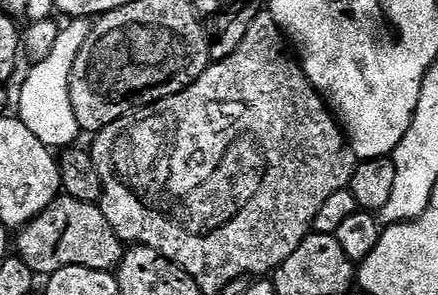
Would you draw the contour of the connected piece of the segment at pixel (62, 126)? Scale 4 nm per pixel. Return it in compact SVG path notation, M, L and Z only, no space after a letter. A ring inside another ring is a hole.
M75 18L71 24L60 27L57 42L53 42L53 50L49 50L49 58L45 62L34 65L31 73L23 80L23 89L19 92L18 119L39 141L52 150L66 150L76 143L81 136L77 122L77 114L73 114L73 102L69 102L69 78L73 70L73 62L77 54L81 54L81 46L85 46L85 38L89 38L92 21L87 18Z

